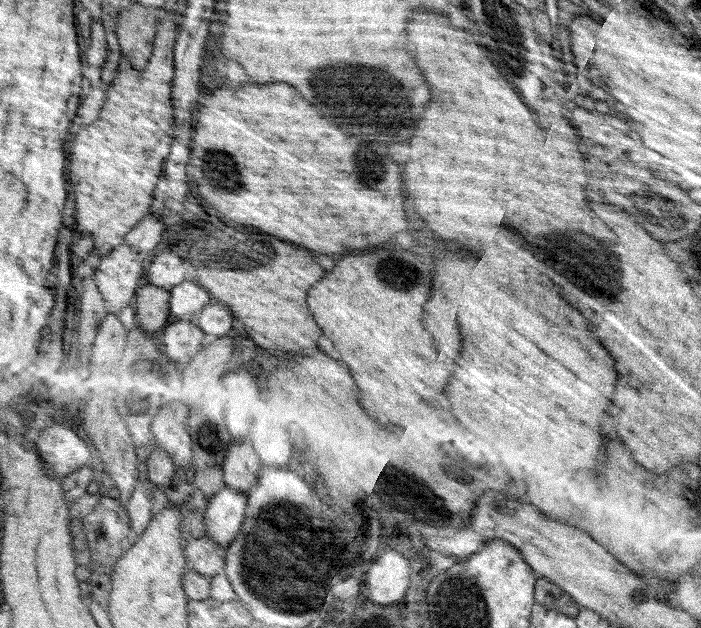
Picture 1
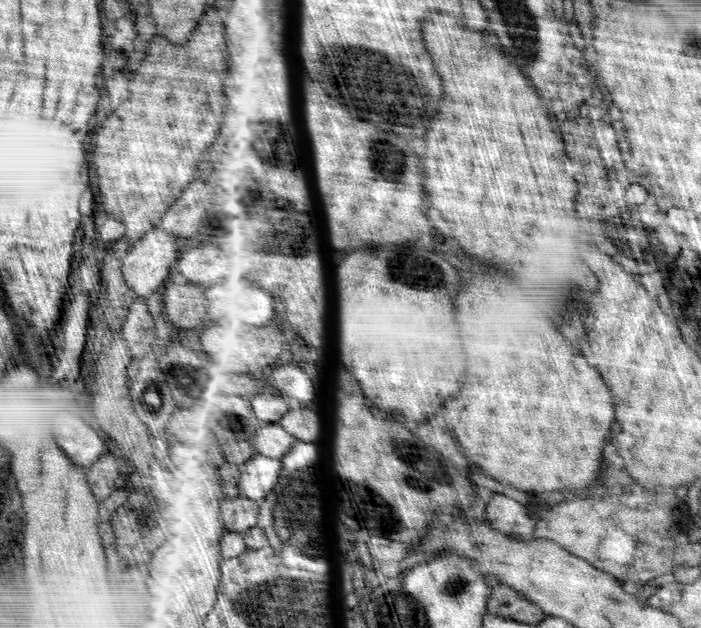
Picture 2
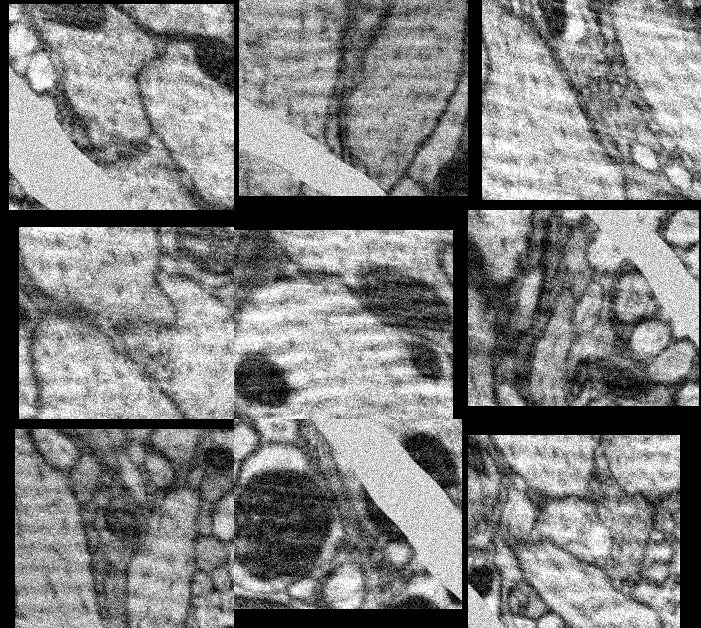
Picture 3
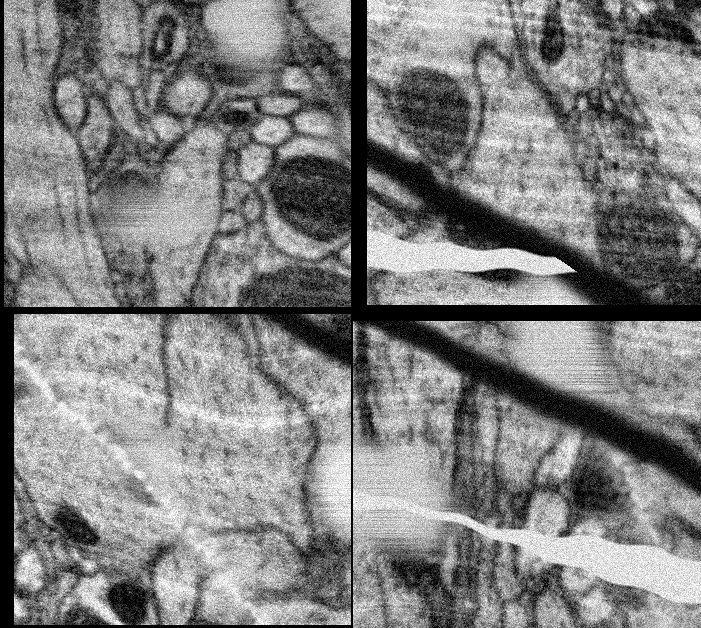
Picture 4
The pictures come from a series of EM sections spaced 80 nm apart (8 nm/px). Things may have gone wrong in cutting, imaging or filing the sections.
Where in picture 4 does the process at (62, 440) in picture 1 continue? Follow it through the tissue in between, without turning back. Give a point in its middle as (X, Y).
(72, 97)

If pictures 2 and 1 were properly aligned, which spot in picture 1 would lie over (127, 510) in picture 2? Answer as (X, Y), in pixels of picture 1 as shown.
(105, 506)

